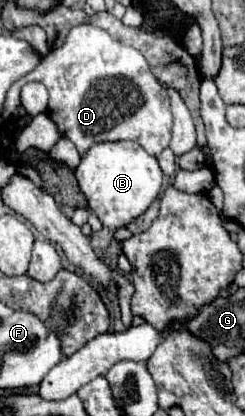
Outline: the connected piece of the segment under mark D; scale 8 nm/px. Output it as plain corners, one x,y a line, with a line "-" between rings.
81,24
71,28
63,46
51,50
33,72
21,78
21,82
31,82
31,80
43,82
47,86
49,90
47,114
57,124
61,136
69,138
77,146
81,156
89,150
91,144
107,142
107,140
139,142
151,156
159,156
161,150
169,146
173,116
169,108
167,90
153,76
149,62
143,58
139,50
125,46
121,42
115,42
111,34
107,34
105,30
99,30
93,24

